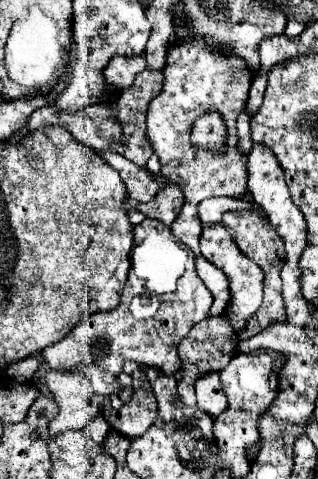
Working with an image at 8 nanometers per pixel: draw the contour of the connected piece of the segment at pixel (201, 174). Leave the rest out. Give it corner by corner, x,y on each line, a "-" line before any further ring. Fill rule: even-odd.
176,38
172,48
168,50
168,62
164,68
164,88
150,102
148,118
146,118
146,136
160,160
162,176
184,184
184,208
180,216
170,226
172,234
186,244
195,256
198,276
206,284
206,288
214,296
214,304
210,314
224,312
230,300
228,280
222,280
224,274
202,256
199,249
203,225
198,218
198,205
210,196
232,196
242,198
248,186
248,156
238,150
238,134
236,134
236,118
242,110
242,102
246,102
250,92
250,82
254,80
252,68
248,62
232,52
224,52
222,46
208,46
198,38
-
216,110
224,116
228,124
228,156
212,156
210,152
200,152
190,144
190,128
204,112

